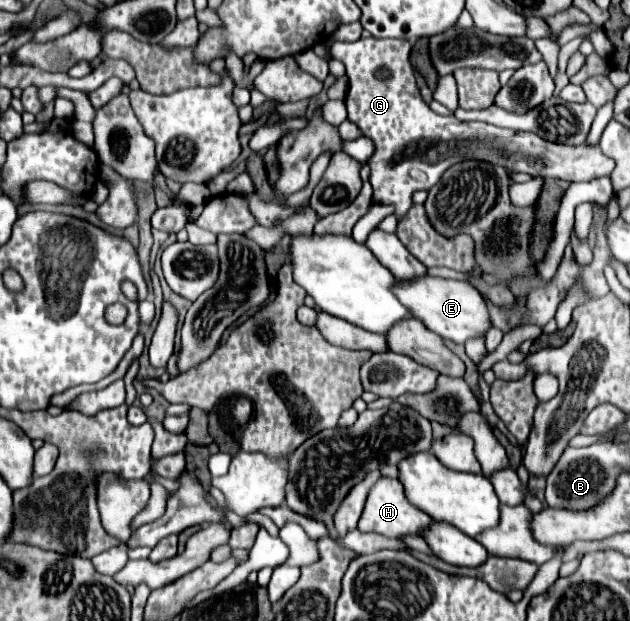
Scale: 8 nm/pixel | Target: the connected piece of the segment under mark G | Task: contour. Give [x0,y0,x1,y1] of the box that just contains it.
[332,38,614,218]

